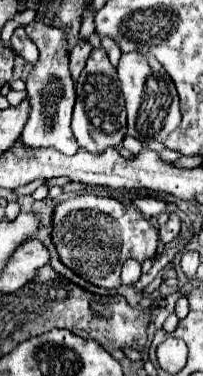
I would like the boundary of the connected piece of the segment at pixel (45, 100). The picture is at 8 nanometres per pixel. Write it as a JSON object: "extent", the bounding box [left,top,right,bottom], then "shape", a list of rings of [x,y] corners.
{"extent":[20,21,80,155],"shape":[[[32,21],[26,27],[26,33],[36,43],[40,51],[40,59],[26,79],[30,115],[20,135],[20,141],[24,141],[26,147],[56,147],[64,155],[74,155],[80,147],[70,129],[72,107],[74,107],[76,95],[74,95],[74,81],[70,75],[70,61],[68,61],[68,53],[70,53],[68,37],[62,27],[52,27],[40,21]]]}

